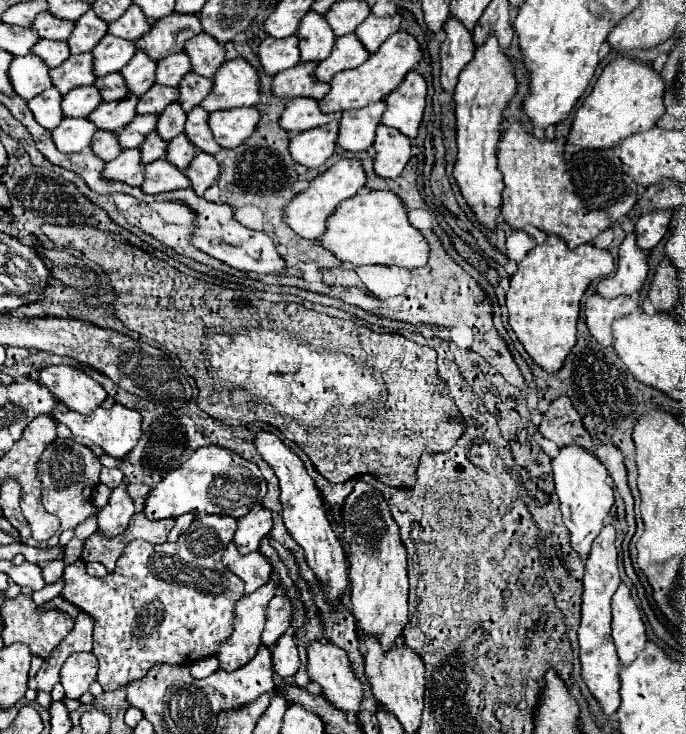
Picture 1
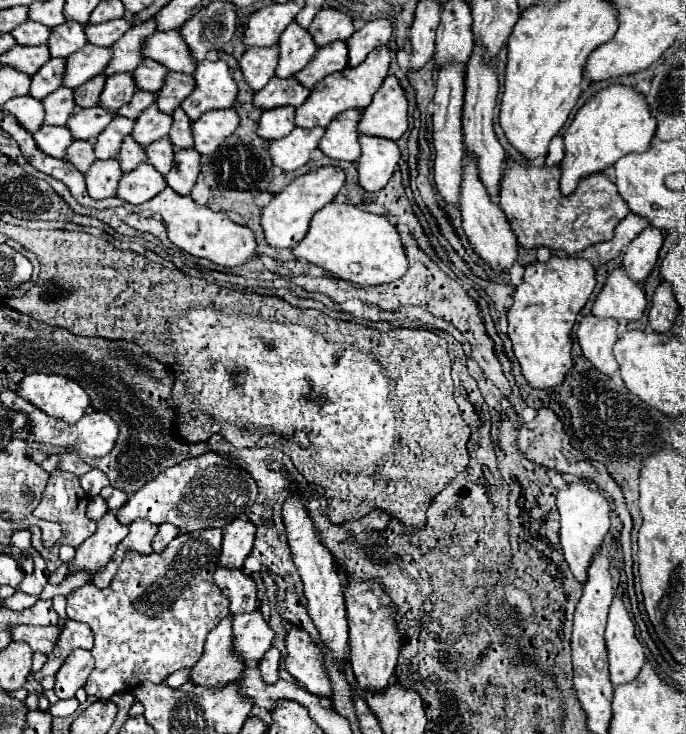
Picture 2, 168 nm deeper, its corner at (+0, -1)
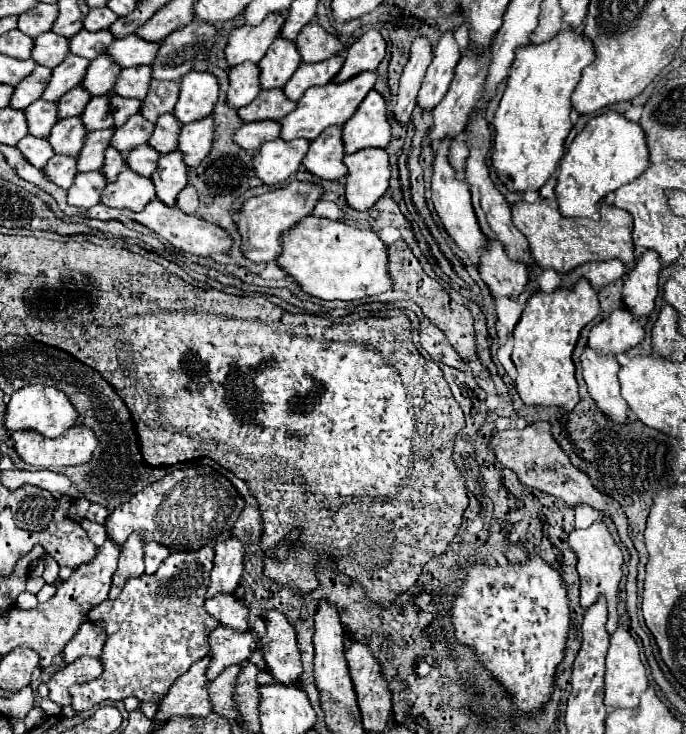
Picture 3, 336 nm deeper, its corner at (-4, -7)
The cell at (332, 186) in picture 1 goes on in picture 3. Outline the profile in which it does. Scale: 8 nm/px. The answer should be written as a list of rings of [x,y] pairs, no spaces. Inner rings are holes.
[[[291,181],[275,191],[269,191],[259,197],[247,199],[239,209],[239,219],[235,221],[237,231],[241,235],[241,251],[243,255],[253,263],[269,263],[275,261],[275,255],[279,255],[279,235],[287,229],[299,223],[299,219],[307,217],[315,203],[319,201],[321,189],[311,183]]]

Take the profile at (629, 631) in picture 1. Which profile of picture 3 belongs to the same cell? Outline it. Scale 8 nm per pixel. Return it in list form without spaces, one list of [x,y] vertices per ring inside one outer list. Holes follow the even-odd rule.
[[[619,627],[615,635],[611,635],[611,645],[607,653],[607,673],[605,673],[605,707],[607,709],[633,709],[639,705],[641,693],[649,687],[647,671],[639,657],[639,647],[627,629]]]

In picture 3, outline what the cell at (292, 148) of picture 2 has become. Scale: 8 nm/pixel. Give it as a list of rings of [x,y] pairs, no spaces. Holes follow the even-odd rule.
[[[275,139],[263,143],[259,151],[253,155],[255,175],[265,185],[283,183],[301,167],[307,147],[309,147],[307,139],[295,139],[291,143],[283,143],[281,139]]]

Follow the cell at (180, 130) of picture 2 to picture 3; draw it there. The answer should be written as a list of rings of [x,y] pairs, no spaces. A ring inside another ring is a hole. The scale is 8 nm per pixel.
[[[159,115],[159,119],[155,121],[155,129],[153,135],[149,137],[147,145],[151,145],[157,153],[169,153],[175,149],[175,139],[179,137],[179,127],[181,123],[171,115]]]

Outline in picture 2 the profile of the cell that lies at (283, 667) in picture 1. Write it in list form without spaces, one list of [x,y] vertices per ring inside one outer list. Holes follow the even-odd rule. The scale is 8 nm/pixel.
[[[271,647],[261,663],[259,663],[259,671],[261,671],[261,677],[267,679],[269,683],[275,683],[279,681],[279,661],[281,661],[281,651],[277,647]]]

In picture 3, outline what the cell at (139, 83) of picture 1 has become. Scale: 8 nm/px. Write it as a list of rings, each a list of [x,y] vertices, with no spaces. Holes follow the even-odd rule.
[[[103,95],[103,97],[91,97],[91,101],[83,109],[83,113],[79,115],[85,131],[97,131],[97,129],[109,129],[109,127],[113,127],[111,113],[107,113],[107,99],[109,99],[107,95]]]

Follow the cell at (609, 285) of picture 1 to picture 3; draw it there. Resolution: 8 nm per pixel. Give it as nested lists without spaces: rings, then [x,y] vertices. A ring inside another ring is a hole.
[[[617,309],[605,321],[589,333],[589,347],[601,355],[613,355],[629,351],[631,347],[639,345],[645,337],[645,329],[639,319],[631,315],[631,311]]]

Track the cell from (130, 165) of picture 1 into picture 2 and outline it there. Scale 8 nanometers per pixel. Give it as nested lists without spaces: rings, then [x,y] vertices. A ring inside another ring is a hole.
[[[117,159],[95,161],[95,165],[91,165],[91,169],[85,173],[87,191],[93,199],[115,197],[121,177],[123,177],[123,171]]]

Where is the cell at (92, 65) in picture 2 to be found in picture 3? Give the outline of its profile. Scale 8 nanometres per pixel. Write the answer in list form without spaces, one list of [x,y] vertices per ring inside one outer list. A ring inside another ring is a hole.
[[[67,55],[51,73],[51,79],[47,83],[47,89],[43,91],[41,99],[45,101],[55,101],[59,95],[65,95],[67,89],[73,89],[75,85],[81,83],[83,71],[87,69],[87,59],[79,59],[77,55]]]

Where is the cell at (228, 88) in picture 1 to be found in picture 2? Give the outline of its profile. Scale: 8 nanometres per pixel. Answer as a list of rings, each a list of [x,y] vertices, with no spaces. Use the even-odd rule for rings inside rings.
[[[201,61],[195,71],[195,81],[195,91],[181,105],[191,121],[197,121],[207,111],[235,105],[239,89],[233,79],[233,71],[225,61]]]

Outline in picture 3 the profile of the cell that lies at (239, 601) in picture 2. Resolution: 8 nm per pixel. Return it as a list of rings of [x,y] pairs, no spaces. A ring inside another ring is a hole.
[[[215,595],[215,599],[207,599],[205,601],[205,611],[211,617],[215,617],[219,621],[219,625],[231,627],[233,631],[247,631],[247,615],[249,615],[249,609],[239,599],[235,599],[233,595]]]

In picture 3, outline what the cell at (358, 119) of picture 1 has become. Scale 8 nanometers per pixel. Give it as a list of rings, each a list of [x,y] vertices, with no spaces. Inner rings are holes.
[[[327,127],[319,139],[309,141],[309,151],[303,159],[303,169],[323,181],[339,181],[347,175],[343,167],[343,141],[341,127]]]

